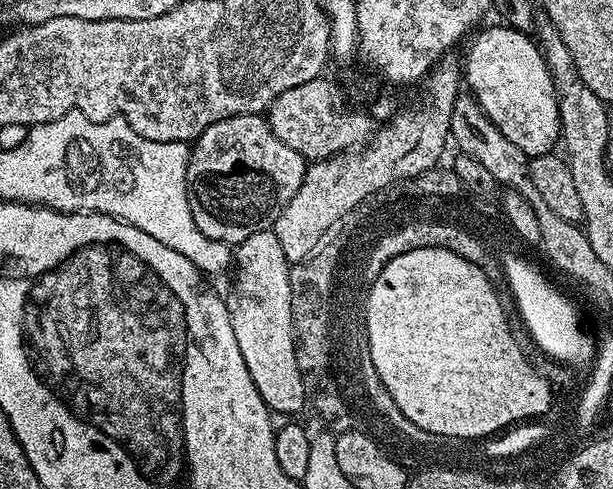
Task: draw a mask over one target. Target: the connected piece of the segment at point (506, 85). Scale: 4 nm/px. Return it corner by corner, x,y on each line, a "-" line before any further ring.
483,29
473,39
468,54
463,54
462,57
462,77
467,88
489,117
490,123
494,123
502,131
502,135
524,151
528,158
553,152
561,140
560,112
552,76
546,67
544,56
540,54
539,45
529,34
520,33
516,29

